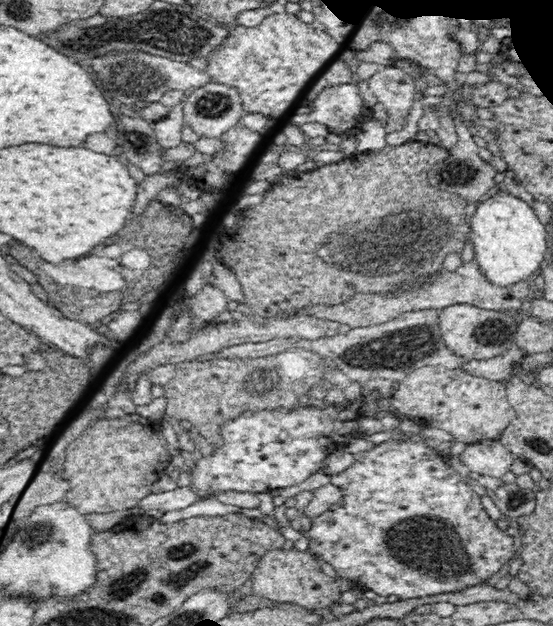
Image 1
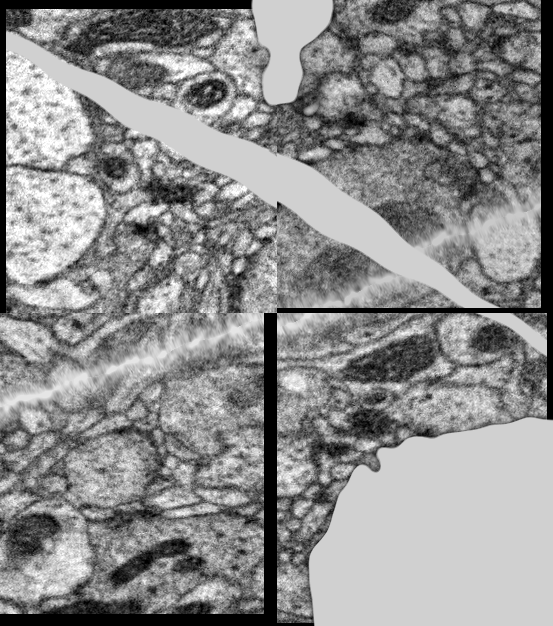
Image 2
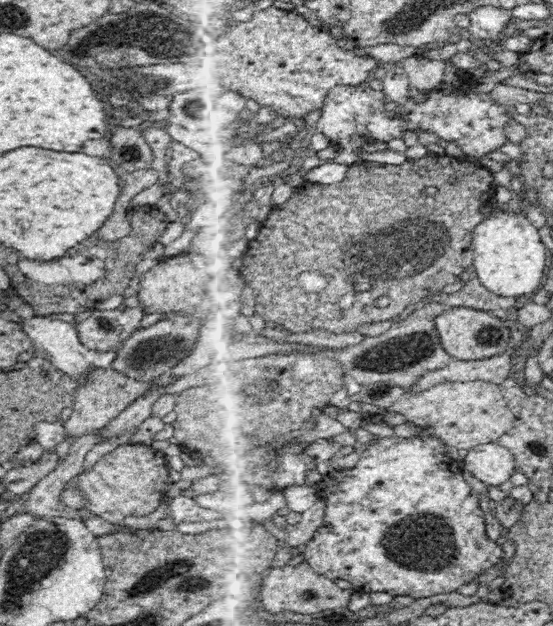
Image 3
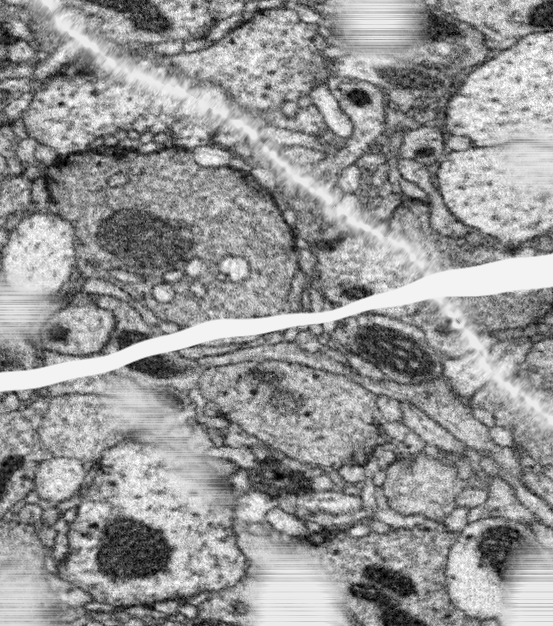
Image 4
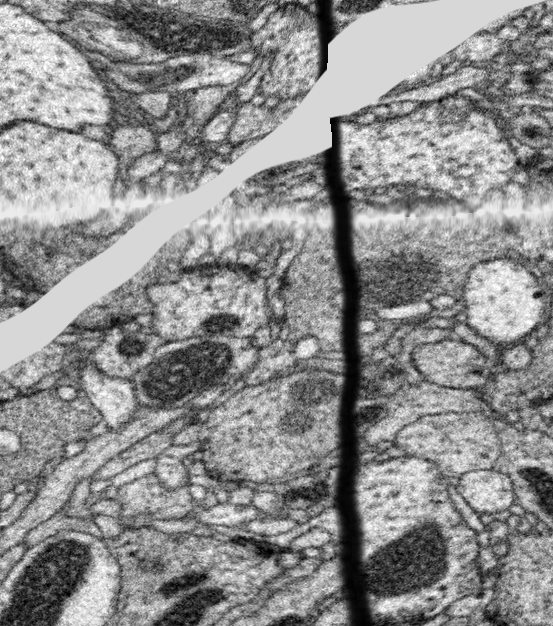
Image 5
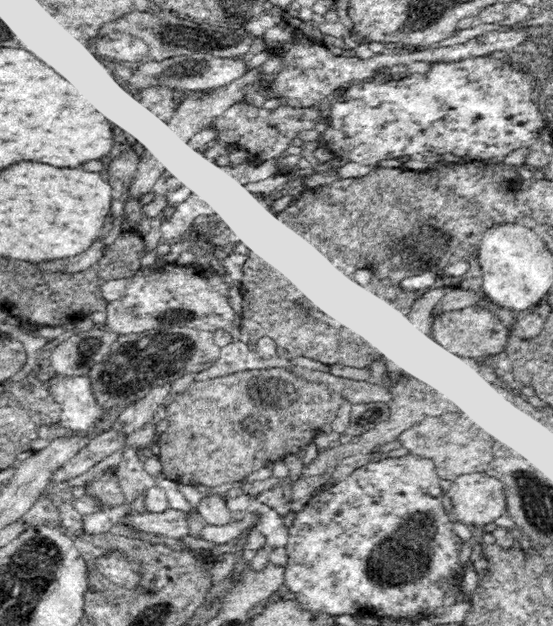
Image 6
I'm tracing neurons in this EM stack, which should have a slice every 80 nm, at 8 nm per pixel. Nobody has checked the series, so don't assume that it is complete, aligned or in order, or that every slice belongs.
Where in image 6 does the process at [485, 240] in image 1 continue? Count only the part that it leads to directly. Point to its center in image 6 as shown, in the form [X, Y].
[518, 271]

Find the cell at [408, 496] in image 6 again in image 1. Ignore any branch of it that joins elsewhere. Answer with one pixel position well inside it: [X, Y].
[365, 540]

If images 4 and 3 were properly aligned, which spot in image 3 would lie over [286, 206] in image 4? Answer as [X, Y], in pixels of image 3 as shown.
[257, 220]

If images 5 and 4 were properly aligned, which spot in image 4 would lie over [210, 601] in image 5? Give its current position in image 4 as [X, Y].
[367, 601]

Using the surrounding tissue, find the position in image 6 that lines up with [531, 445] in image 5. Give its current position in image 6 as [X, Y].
[546, 416]

